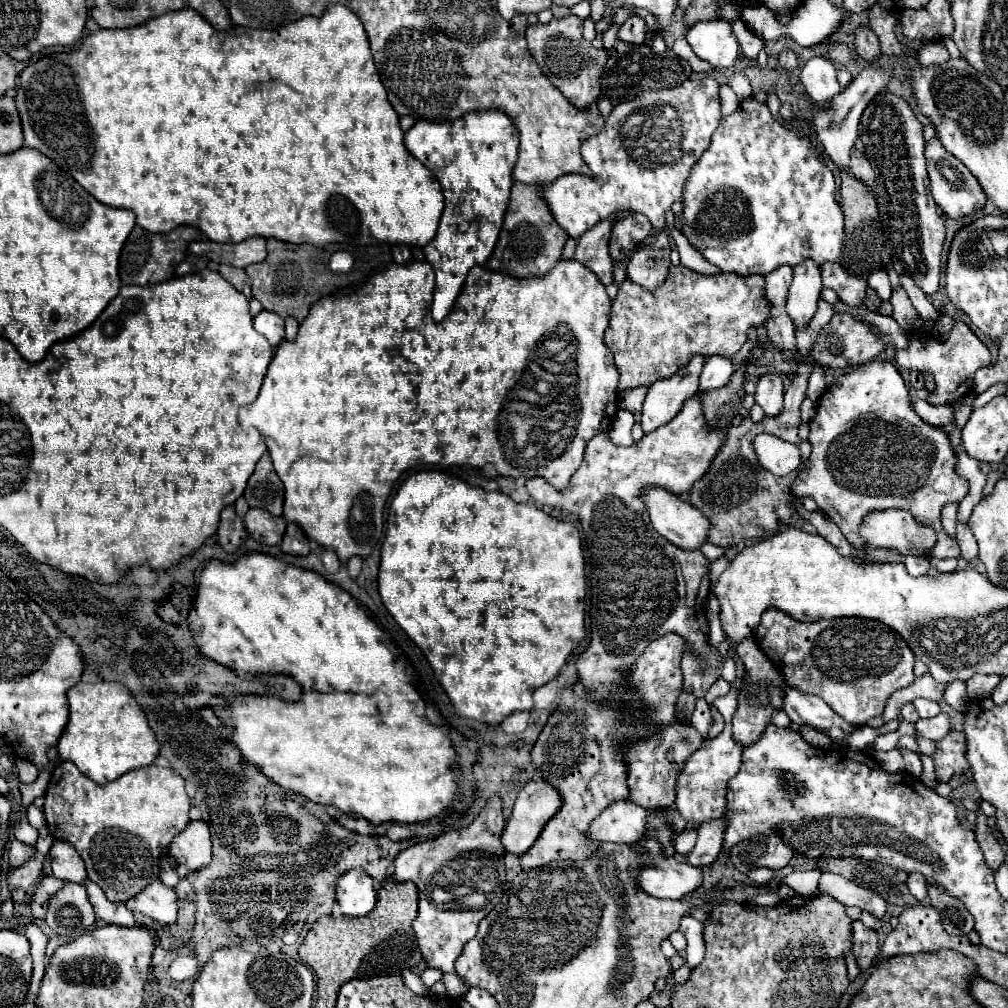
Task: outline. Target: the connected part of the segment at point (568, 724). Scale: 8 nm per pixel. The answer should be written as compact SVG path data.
M667 633L659 639L655 639L641 655L639 659L631 665L627 679L625 679L625 689L627 689L627 699L623 701L597 701L593 695L581 687L581 683L573 687L565 687L561 691L561 699L547 719L541 735L537 737L533 749L531 749L531 761L533 767L543 775L543 779L555 787L561 795L561 809L547 821L543 827L539 839L533 843L533 847L521 855L521 867L543 867L551 861L581 861L593 853L593 849L599 847L599 841L593 841L589 837L589 825L593 823L595 817L603 809L607 809L611 803L619 799L629 797L629 785L627 785L627 761L623 755L623 749L639 737L653 735L665 727L669 727L675 721L675 701L683 691L683 673L681 673L681 655L685 651L685 641L677 633Z

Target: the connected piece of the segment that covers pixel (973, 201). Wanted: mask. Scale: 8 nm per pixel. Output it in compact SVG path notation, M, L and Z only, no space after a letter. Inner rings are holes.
M933 137L925 145L925 157L927 157L927 171L929 171L929 181L931 181L931 193L935 203L953 219L977 213L985 205L985 193L979 187L979 181L971 175L971 171L957 159L953 157L941 143L941 139Z

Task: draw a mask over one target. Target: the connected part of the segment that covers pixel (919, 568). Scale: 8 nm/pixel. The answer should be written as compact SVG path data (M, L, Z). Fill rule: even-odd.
M906 556L904 565L911 576L924 576L930 568L929 560L925 557Z

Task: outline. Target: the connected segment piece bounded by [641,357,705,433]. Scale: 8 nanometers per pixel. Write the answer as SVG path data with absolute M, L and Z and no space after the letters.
M693 357L685 369L675 375L655 381L645 397L641 411L643 431L649 433L669 423L683 407L683 403L699 393L699 375L705 365L705 357Z

